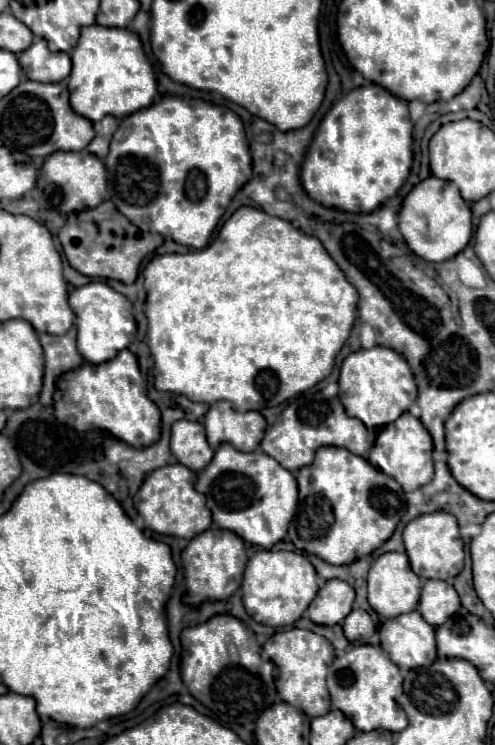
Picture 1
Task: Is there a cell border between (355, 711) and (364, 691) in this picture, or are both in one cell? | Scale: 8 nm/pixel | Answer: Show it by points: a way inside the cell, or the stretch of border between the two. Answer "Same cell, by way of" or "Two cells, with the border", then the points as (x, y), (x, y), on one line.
Same cell, by way of (360, 702)

